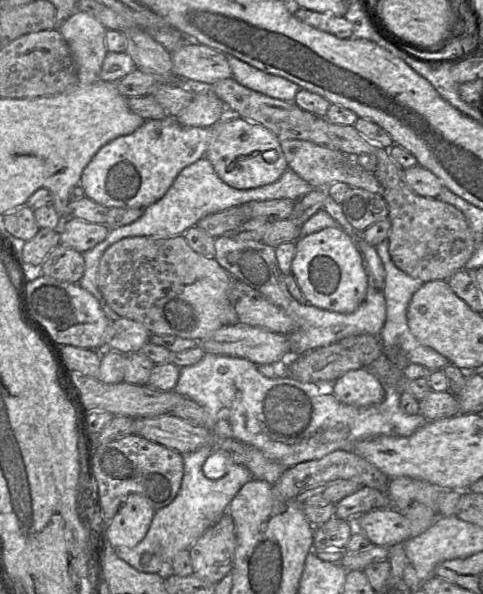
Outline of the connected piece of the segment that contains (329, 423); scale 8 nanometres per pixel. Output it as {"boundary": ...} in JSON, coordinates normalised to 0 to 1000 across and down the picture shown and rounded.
{"boundary":[[[427,594],[404,614],[373,620],[360,658],[424,687],[429,721],[449,739],[489,739],[516,747],[590,790],[665,773],[698,758],[729,759],[741,742],[770,736],[849,734],[886,709],[870,695],[849,699],[834,692],[830,660],[818,652],[797,652],[797,668],[783,680],[731,684],[704,677],[687,663],[685,643],[627,645],[598,633],[553,636],[536,626],[528,611],[511,604],[437,594]]]}

